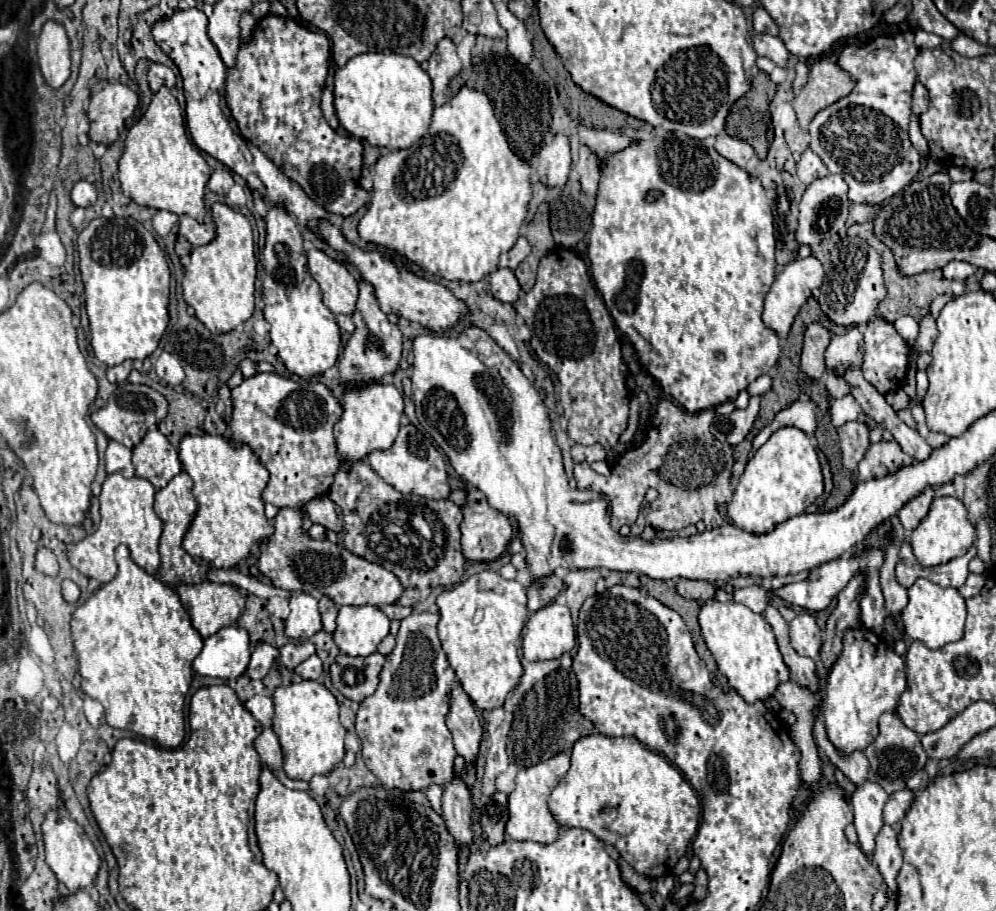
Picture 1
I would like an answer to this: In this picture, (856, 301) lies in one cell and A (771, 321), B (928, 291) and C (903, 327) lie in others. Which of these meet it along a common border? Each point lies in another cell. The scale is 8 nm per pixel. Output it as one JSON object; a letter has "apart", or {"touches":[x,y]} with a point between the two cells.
{"A":{"touches":[822,280]},"B":{"touches":[882,265]},"C":"apart"}

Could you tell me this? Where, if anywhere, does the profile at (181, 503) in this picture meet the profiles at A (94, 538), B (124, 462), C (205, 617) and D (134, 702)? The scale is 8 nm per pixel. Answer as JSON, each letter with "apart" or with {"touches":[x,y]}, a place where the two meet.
{"A":{"touches":[161,533]},"B":"apart","C":{"touches":[188,583]},"D":{"touches":[163,581]}}

